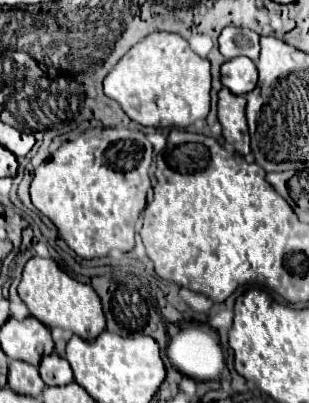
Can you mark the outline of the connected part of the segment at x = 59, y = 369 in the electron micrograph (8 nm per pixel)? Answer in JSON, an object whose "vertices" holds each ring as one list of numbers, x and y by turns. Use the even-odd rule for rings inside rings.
{"vertices":[[51,353,41,361,39,373,47,385,67,385,73,381,71,367,67,367,67,361,57,353]]}

